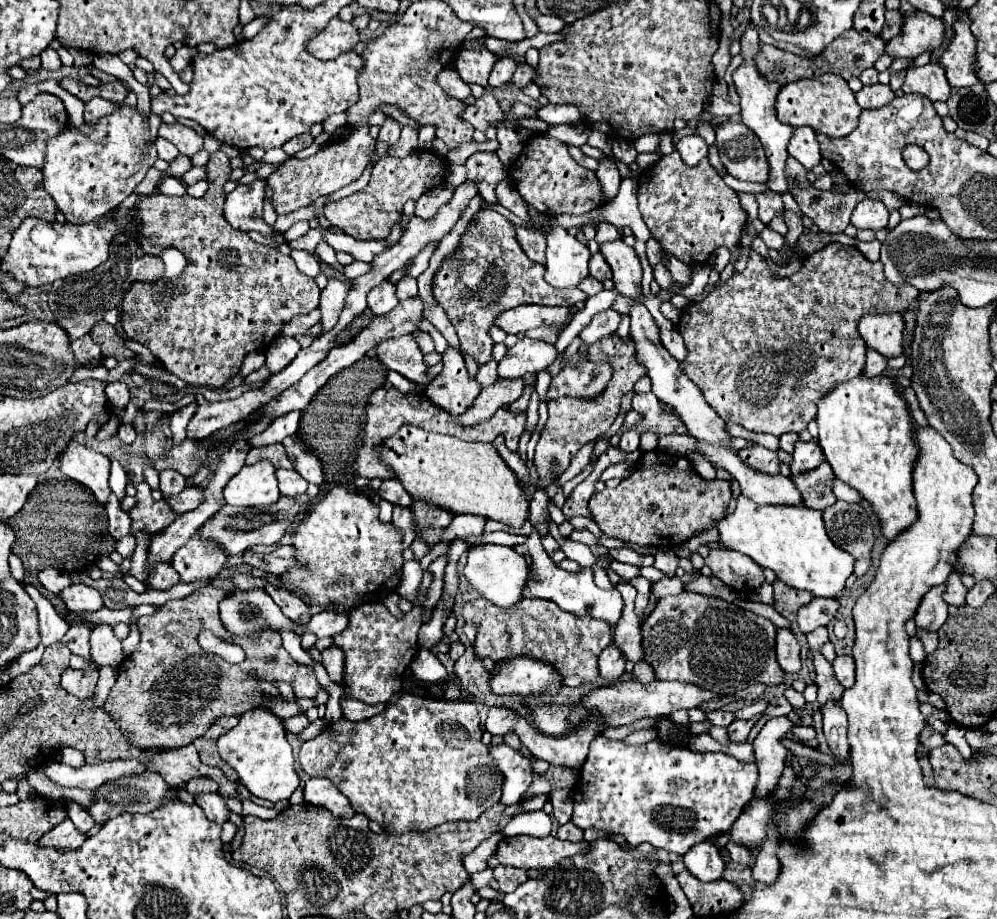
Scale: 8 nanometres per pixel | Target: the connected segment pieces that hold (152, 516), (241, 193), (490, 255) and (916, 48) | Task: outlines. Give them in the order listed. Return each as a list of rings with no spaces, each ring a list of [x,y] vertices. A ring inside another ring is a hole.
[[[146,481],[136,485],[136,505],[134,509],[128,511],[130,519],[132,519],[132,527],[130,527],[130,535],[138,535],[140,531],[146,533],[148,537],[164,531],[164,527],[168,527],[168,523],[174,523],[178,519],[178,515],[168,507],[166,501],[154,501],[150,497],[150,485]]]
[[[256,179],[248,185],[238,185],[232,193],[228,193],[224,203],[224,219],[242,231],[258,231],[258,233],[276,233],[262,219],[264,205],[264,179]]]
[[[480,209],[472,221],[468,223],[464,235],[460,237],[460,243],[456,247],[456,251],[452,253],[452,257],[444,257],[442,267],[436,271],[434,275],[434,285],[432,285],[432,295],[434,301],[446,311],[450,323],[454,325],[458,337],[460,337],[460,345],[462,351],[472,355],[476,359],[478,365],[486,363],[492,357],[492,345],[494,341],[488,335],[488,329],[492,327],[494,319],[502,313],[508,311],[512,307],[518,305],[545,305],[545,306],[566,306],[572,307],[578,301],[586,301],[588,295],[584,295],[584,291],[580,291],[578,287],[570,287],[570,289],[556,289],[552,285],[548,285],[544,281],[544,265],[532,263],[526,253],[522,251],[518,239],[516,239],[516,229],[514,225],[502,217],[498,211],[494,209]]]
[[[928,13],[904,15],[906,23],[902,33],[888,41],[888,55],[892,57],[918,57],[926,49],[936,51],[944,39],[944,23]]]

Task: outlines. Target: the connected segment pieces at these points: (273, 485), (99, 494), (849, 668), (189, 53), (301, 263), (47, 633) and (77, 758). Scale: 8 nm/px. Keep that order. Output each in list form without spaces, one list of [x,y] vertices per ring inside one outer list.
[[[256,461],[254,465],[244,465],[224,487],[224,499],[228,505],[242,505],[242,507],[248,507],[248,505],[270,505],[274,503],[278,497],[280,497],[280,491],[278,491],[278,481],[276,481],[276,475],[274,475],[276,467],[268,461]]]
[[[72,439],[66,443],[64,453],[60,453],[60,471],[88,487],[102,505],[106,503],[110,495],[110,459],[106,455],[94,451],[80,439]]]
[[[836,657],[832,663],[832,669],[840,685],[844,687],[854,685],[854,659],[852,657]]]
[[[188,45],[180,47],[176,54],[170,59],[173,69],[180,73],[184,67],[188,67],[188,65],[190,65],[190,61],[194,59],[194,55],[196,55],[196,53],[198,53],[198,51],[196,51],[194,47],[188,47]]]
[[[292,251],[290,257],[296,261],[299,271],[309,277],[316,277],[321,272],[320,264],[308,251]]]
[[[24,585],[24,591],[32,597],[32,601],[38,607],[42,645],[50,647],[52,643],[56,643],[56,641],[62,639],[62,635],[68,631],[68,623],[56,613],[56,609],[52,607],[52,603],[48,599],[44,599],[34,585]]]
[[[64,745],[64,747],[60,747],[60,751],[62,751],[62,761],[64,761],[66,765],[72,765],[72,767],[84,765],[84,755],[82,755],[78,749]]]

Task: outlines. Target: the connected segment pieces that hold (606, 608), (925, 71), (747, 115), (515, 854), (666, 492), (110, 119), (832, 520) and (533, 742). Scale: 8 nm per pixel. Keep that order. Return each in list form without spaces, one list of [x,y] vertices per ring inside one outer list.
[[[532,531],[532,535],[528,537],[528,541],[524,543],[526,549],[532,555],[532,565],[530,565],[530,575],[528,575],[528,591],[524,591],[524,599],[548,599],[554,601],[560,609],[574,613],[574,615],[590,615],[590,617],[600,617],[604,621],[608,621],[612,627],[616,627],[620,615],[622,615],[622,597],[616,589],[606,591],[600,589],[594,583],[594,573],[592,569],[582,569],[578,573],[568,573],[564,569],[560,569],[558,565],[554,565],[554,561],[546,555],[542,543],[540,543],[540,535],[536,531]]]
[[[928,63],[922,67],[910,67],[906,81],[902,85],[904,93],[918,93],[934,101],[946,101],[950,95],[950,83],[944,75],[944,69],[938,63]]]
[[[748,27],[746,33],[742,35],[742,57],[744,57],[744,63],[736,69],[734,73],[734,83],[736,83],[736,89],[738,89],[738,95],[740,95],[740,107],[742,107],[742,123],[748,125],[762,141],[762,147],[766,151],[766,159],[768,159],[768,165],[770,165],[770,171],[768,171],[768,179],[766,179],[766,187],[774,193],[790,193],[790,177],[786,173],[786,159],[788,159],[788,141],[794,133],[794,129],[790,125],[784,125],[776,119],[776,111],[774,111],[774,101],[776,101],[776,95],[780,91],[780,87],[776,83],[770,83],[768,79],[764,79],[758,71],[756,71],[756,65],[754,65],[754,57],[758,53],[758,33]]]
[[[516,835],[516,837],[504,837],[498,843],[496,857],[502,865],[518,867],[518,869],[552,869],[558,861],[562,861],[568,855],[576,855],[582,849],[586,849],[588,843],[572,843],[572,841],[560,841],[552,835],[538,839],[530,835]]]
[[[650,451],[642,455],[642,459],[636,465],[636,471],[628,479],[622,479],[622,483],[616,489],[604,489],[600,493],[594,493],[588,507],[592,511],[594,521],[598,523],[598,527],[606,537],[616,537],[640,547],[642,545],[674,547],[686,543],[688,539],[700,535],[702,531],[708,531],[714,523],[718,523],[726,515],[730,497],[732,493],[728,481],[720,481],[720,479],[706,481],[692,469],[686,457]]]
[[[120,105],[112,115],[106,115],[96,123],[96,127],[88,127],[86,123],[80,127],[68,125],[64,133],[48,139],[46,143],[46,157],[42,167],[42,181],[44,189],[54,199],[56,207],[66,215],[70,223],[90,223],[104,213],[116,209],[132,191],[134,187],[146,177],[146,171],[156,163],[156,145],[150,135],[148,119],[142,117],[138,107],[124,107]]]
[[[836,501],[832,507],[824,509],[824,525],[832,543],[856,559],[854,575],[862,577],[870,567],[870,551],[874,543],[872,521],[866,509],[858,503]]]
[[[516,713],[516,735],[522,745],[536,755],[538,759],[548,761],[554,767],[570,767],[580,769],[588,755],[590,741],[600,733],[600,717],[590,717],[588,723],[582,725],[580,731],[572,731],[570,735],[552,739],[550,735],[542,735],[536,731],[522,715]]]

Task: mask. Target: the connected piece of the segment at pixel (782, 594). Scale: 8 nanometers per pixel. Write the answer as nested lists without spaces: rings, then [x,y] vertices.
[[[774,581],[774,607],[776,611],[786,617],[788,621],[794,621],[796,619],[796,611],[804,605],[810,603],[814,595],[808,595],[808,591],[800,591],[800,589],[792,589],[788,587],[786,583],[782,581]]]

